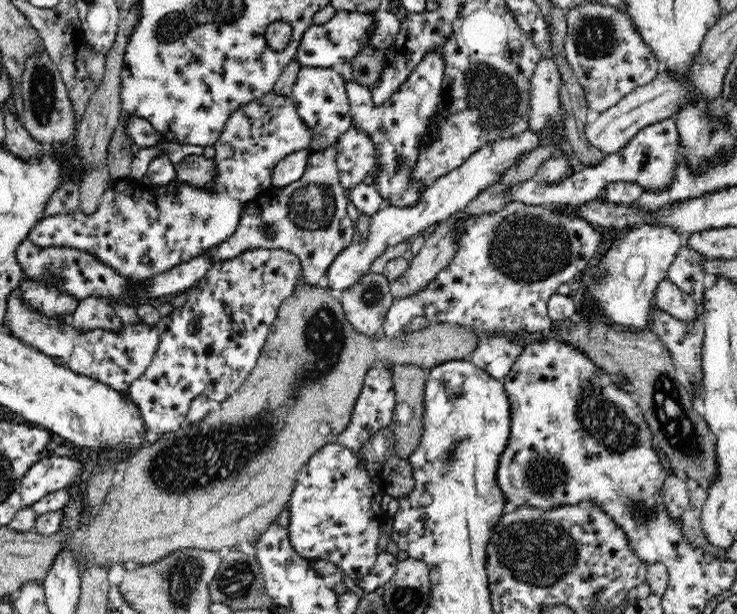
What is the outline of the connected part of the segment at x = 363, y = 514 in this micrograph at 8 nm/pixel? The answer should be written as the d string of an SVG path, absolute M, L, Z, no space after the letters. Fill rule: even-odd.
M339 443L326 444L302 466L291 494L288 504L290 523L287 531L294 550L302 558L310 561L322 559L331 562L353 580L368 576L376 564L381 529L391 520L382 508L384 498L381 489L373 483L370 473L364 468L364 463L354 452Z

